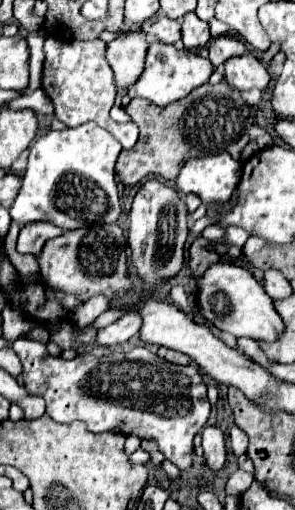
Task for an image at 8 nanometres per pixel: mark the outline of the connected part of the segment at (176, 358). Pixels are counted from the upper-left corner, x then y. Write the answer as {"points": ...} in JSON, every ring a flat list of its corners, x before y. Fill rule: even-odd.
{"points":[[158,348,158,356,172,362,172,364,184,364,186,366,186,364,192,362,190,356,182,354,182,352,176,352,176,350,166,350,166,348]]}

